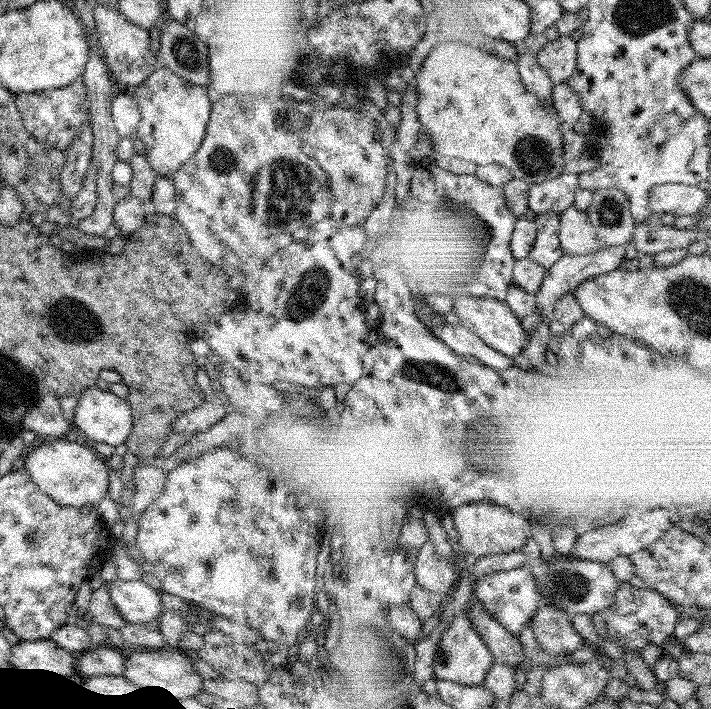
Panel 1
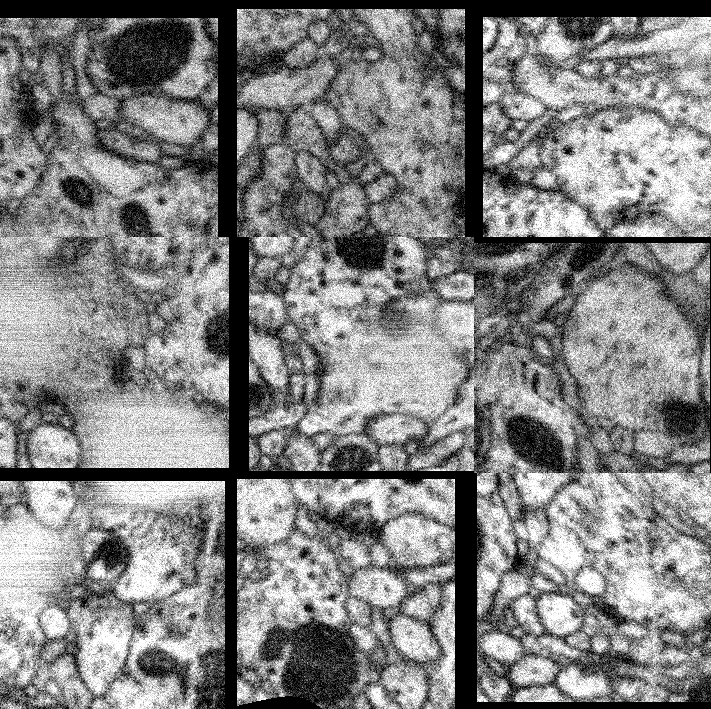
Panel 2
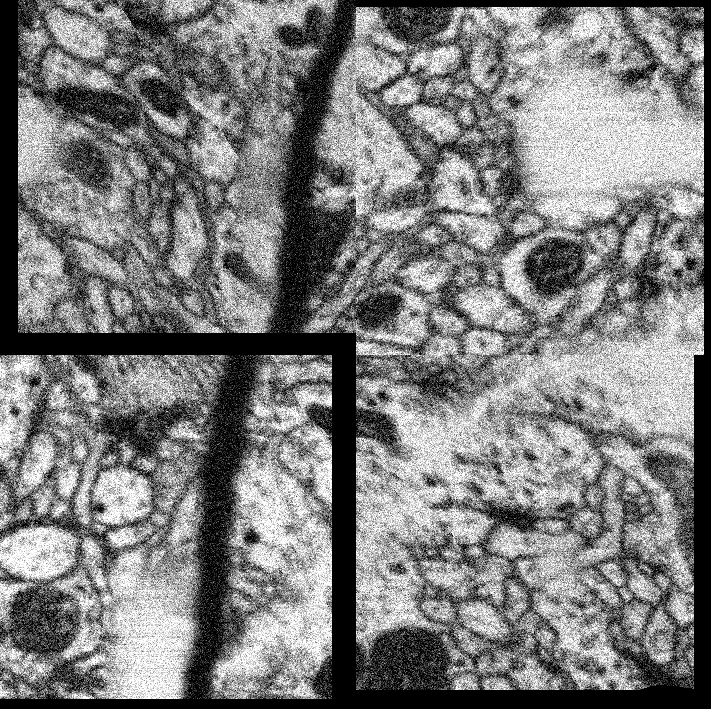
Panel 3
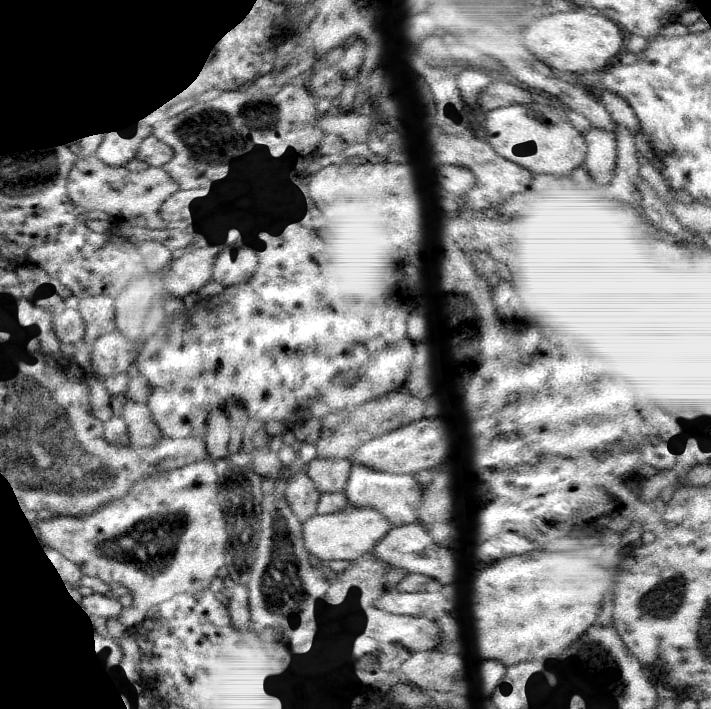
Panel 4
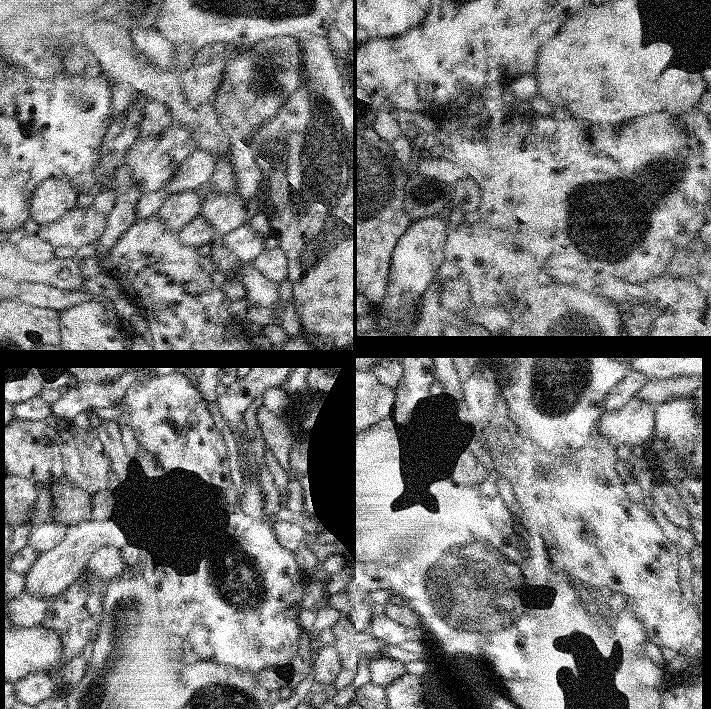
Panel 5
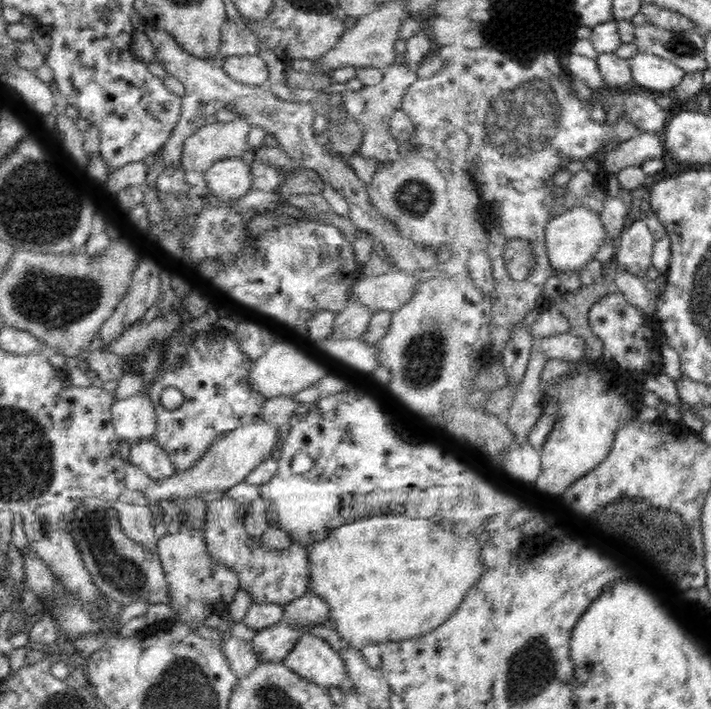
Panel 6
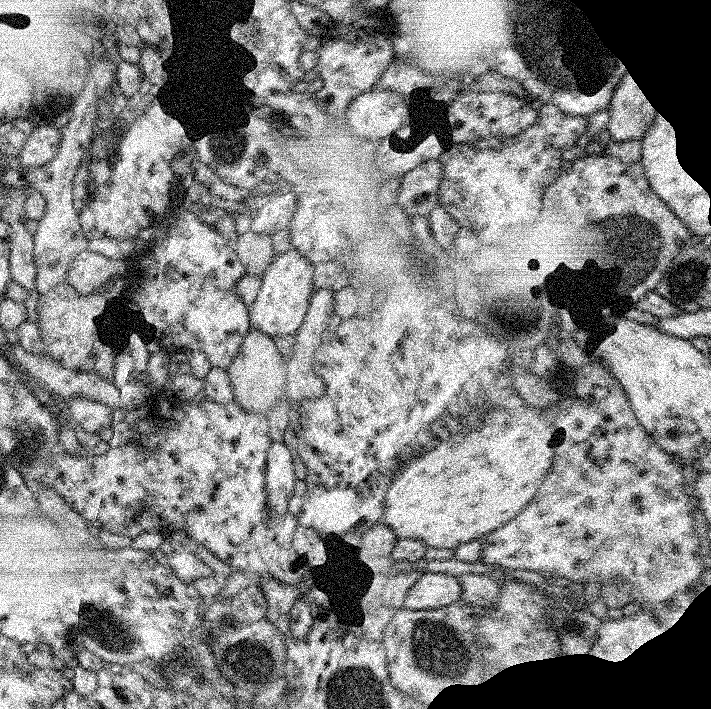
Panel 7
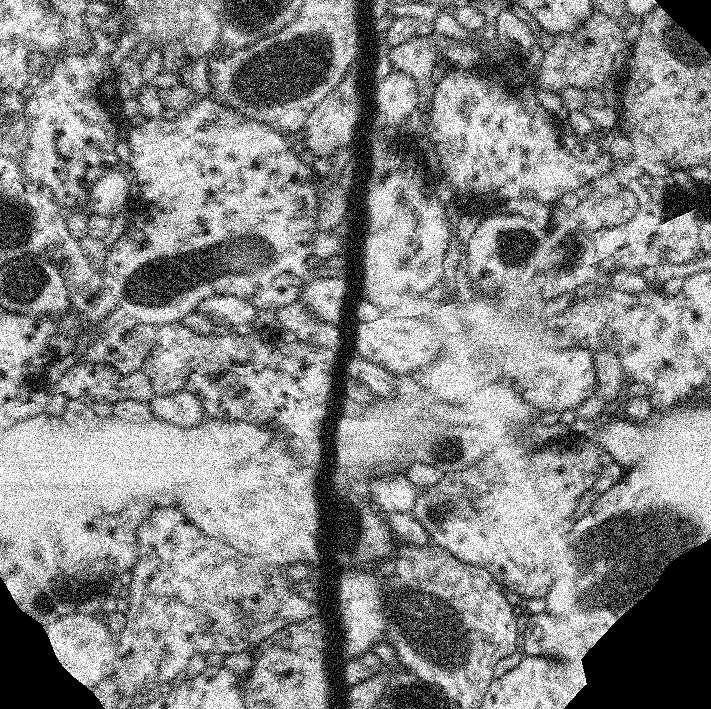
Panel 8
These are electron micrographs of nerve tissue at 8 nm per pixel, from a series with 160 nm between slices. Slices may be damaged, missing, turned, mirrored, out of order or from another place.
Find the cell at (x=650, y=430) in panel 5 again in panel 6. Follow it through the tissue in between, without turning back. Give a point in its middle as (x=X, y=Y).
(x=386, y=292)

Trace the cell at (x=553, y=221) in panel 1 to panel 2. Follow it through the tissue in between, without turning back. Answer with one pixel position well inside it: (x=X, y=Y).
(x=498, y=65)

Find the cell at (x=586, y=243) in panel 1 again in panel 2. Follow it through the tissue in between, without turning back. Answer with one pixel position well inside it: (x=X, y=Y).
(x=307, y=457)

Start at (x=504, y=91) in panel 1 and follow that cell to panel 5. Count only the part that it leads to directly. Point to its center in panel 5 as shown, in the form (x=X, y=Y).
(x=615, y=60)

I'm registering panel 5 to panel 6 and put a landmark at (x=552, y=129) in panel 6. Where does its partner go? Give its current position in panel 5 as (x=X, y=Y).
(x=439, y=580)

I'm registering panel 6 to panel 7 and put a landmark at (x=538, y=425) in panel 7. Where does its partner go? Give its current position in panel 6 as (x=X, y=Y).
(x=504, y=567)

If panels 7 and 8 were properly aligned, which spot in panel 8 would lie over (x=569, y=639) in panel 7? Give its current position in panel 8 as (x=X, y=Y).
(x=63, y=587)

